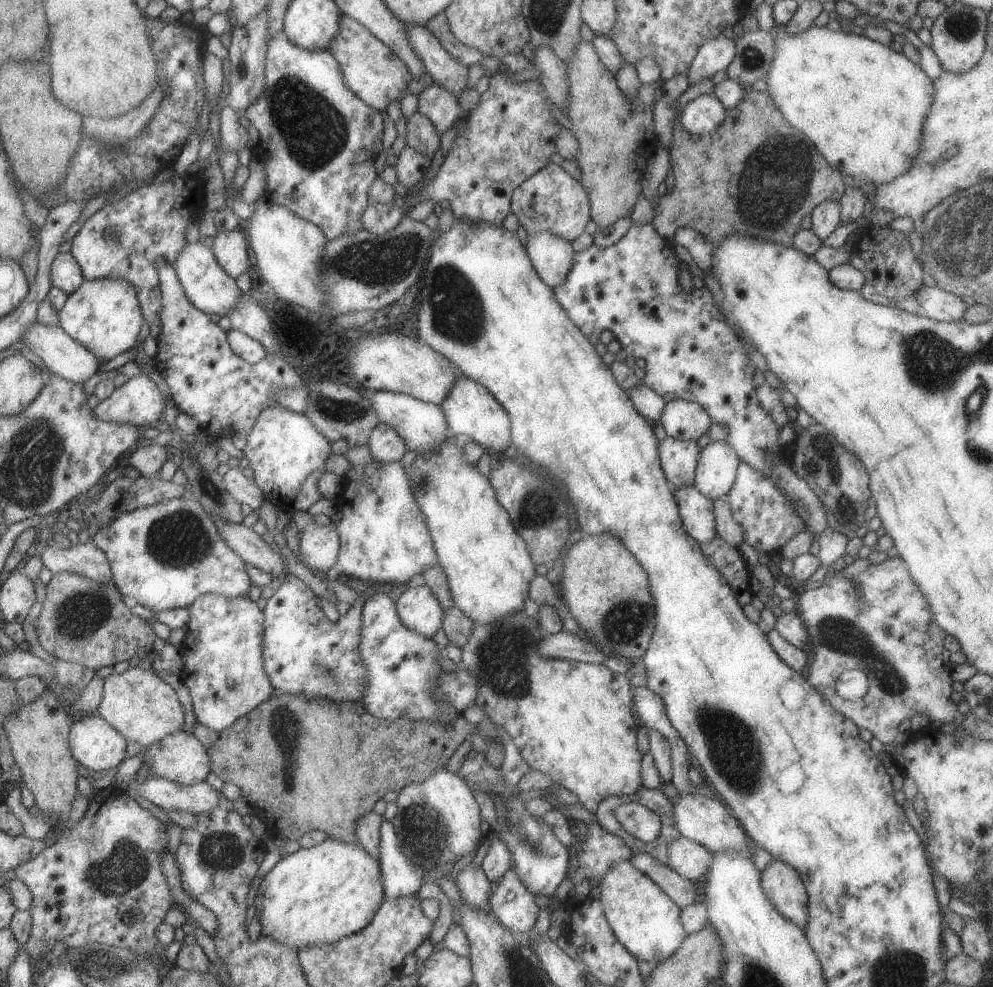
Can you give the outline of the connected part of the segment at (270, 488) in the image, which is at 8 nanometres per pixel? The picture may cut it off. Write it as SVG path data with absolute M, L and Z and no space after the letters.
M281 406L265 408L253 428L246 436L246 443L243 446L242 453L248 460L248 467L253 472L253 480L263 493L264 500L270 502L278 511L284 511L290 514L292 511L305 512L311 504L321 498L317 480L325 472L325 460L331 454L329 441L311 424L309 418L302 414L295 413Z

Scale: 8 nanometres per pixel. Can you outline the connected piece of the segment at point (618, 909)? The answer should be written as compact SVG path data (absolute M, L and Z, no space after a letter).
M629 860L611 866L599 883L599 900L603 914L616 939L637 962L647 962L650 967L667 960L683 942L686 932L680 921L680 908L650 879L639 872Z

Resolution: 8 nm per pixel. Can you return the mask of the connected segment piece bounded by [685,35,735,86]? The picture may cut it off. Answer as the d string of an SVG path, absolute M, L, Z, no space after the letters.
M723 35L705 42L697 50L685 74L689 84L695 86L701 80L711 80L713 74L729 66L734 54L734 40Z

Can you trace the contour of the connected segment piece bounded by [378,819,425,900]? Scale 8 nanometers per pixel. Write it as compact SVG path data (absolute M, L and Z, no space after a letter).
M383 819L379 827L379 868L384 900L411 898L423 883L425 870L407 862L394 828Z

